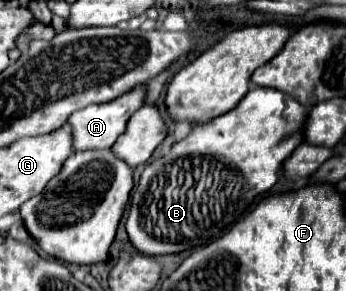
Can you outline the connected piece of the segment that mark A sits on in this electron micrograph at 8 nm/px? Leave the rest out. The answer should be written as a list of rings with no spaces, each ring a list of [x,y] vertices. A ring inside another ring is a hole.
[[[136,88],[134,92],[128,92],[126,96],[120,96],[118,100],[106,102],[106,104],[92,104],[78,112],[74,112],[68,118],[68,124],[72,128],[72,146],[74,150],[104,150],[110,148],[116,138],[122,134],[128,118],[144,104],[144,88]]]

